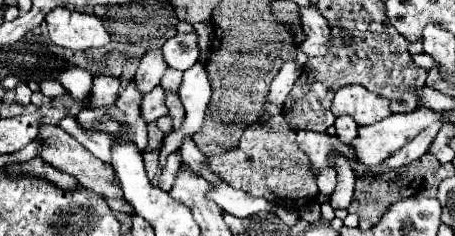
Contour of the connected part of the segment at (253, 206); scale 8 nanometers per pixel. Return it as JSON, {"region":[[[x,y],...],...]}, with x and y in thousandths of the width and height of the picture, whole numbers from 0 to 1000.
{"region":[[[462,771],[462,814],[453,831],[457,831],[457,847],[475,856],[488,890],[497,890],[501,907],[523,915],[523,924],[545,924],[567,898],[598,890],[593,856],[585,856],[576,839],[554,839],[536,805],[510,797],[501,771],[484,771],[484,780]]]}

